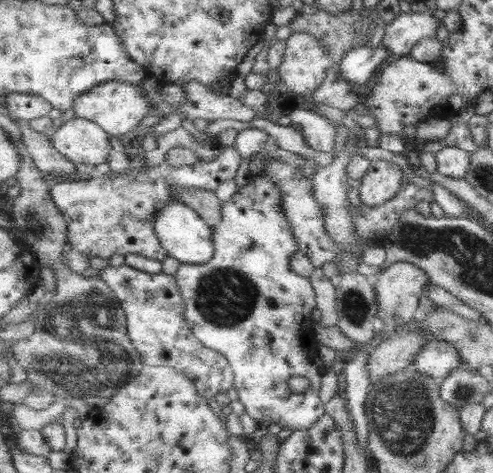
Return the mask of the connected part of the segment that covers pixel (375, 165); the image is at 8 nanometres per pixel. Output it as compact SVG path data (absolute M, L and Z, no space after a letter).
M387 160L372 162L371 169L357 184L360 201L371 206L391 200L403 185L403 170Z

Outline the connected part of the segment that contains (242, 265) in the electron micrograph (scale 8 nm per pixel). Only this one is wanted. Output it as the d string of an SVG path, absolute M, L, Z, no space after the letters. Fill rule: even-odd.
M268 177L251 179L247 187L239 188L229 200L223 202L223 222L217 224L217 226L212 226L212 228L214 231L214 244L216 245L216 255L213 256L213 260L205 264L182 263L178 268L179 272L176 274L177 284L180 285L181 295L184 296L185 305L187 305L185 320L187 320L189 328L191 328L191 332L195 334L195 338L199 339L207 347L217 350L228 357L229 364L232 365L233 372L236 375L236 383L233 388L237 390L238 398L245 405L247 414L257 423L262 422L266 425L278 424L282 428L288 428L292 431L311 428L326 413L326 406L323 406L323 400L319 396L319 392L321 392L321 378L323 378L323 372L321 372L319 364L323 364L323 360L319 358L319 354L317 354L317 360L315 360L315 348L319 345L319 340L315 337L315 322L313 321L313 315L318 311L317 293L309 277L297 274L292 269L291 258L300 251L300 246L297 245L293 235L293 226L289 224L288 217L285 216L283 190L273 184ZM294 376L302 376L309 379L310 385L308 389L301 393L293 392L289 388L289 380Z

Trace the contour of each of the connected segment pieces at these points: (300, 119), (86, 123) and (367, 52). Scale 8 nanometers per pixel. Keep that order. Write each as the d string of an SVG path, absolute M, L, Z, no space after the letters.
M294 109L288 112L286 120L289 126L303 134L305 143L317 152L329 153L335 148L338 128L329 119L313 110Z
M75 116L50 133L54 146L75 164L96 167L108 163L113 152L112 136L89 119Z
M380 42L376 47L362 43L345 55L341 62L341 73L349 83L363 87L369 82L369 78L373 78L373 73L383 68L383 60L387 58L391 58L391 49L385 43Z

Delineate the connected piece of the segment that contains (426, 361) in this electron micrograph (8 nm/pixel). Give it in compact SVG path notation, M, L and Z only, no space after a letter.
M431 339L421 348L412 366L421 373L445 379L457 368L466 367L466 363L457 347L447 341Z

